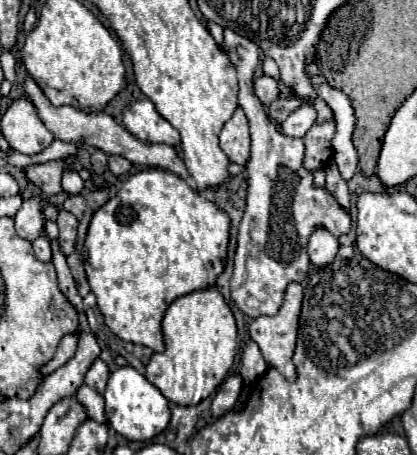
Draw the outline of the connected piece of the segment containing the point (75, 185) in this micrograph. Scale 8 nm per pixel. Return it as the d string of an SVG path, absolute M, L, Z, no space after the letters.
M66 170L62 174L62 188L68 194L80 194L84 188L84 180L78 176L76 170Z

